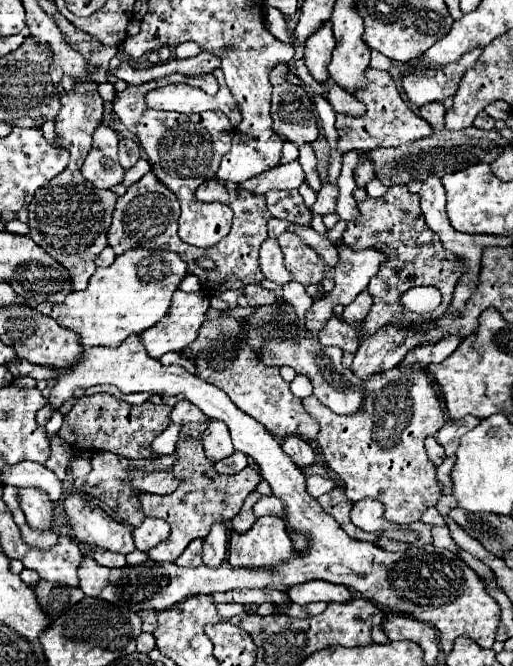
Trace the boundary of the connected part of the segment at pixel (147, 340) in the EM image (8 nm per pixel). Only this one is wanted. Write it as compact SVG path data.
M176 291L172 295L172 305L168 309L168 313L162 317L162 321L158 325L154 325L152 329L146 329L142 333L142 341L146 345L146 351L150 357L160 359L164 353L168 351L176 351L180 353L182 349L186 349L198 335L202 323L206 321L206 313L210 309L210 297L208 293L184 293L184 291Z

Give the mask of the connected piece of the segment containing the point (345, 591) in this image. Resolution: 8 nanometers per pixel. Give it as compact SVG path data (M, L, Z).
M308 581L302 585L294 585L288 589L288 595L296 605L308 605L312 601L344 603L352 599L352 593L348 587L334 585L328 581Z

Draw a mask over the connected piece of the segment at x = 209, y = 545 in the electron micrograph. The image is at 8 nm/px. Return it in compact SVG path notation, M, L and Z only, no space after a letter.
M216 523L210 535L204 539L202 561L206 567L220 567L226 557L226 541L228 541L228 525Z

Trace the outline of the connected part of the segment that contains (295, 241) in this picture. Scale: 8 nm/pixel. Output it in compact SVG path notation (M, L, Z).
M278 237L286 269L292 273L294 281L304 281L304 285L316 285L324 279L326 267L318 253L300 237Z

